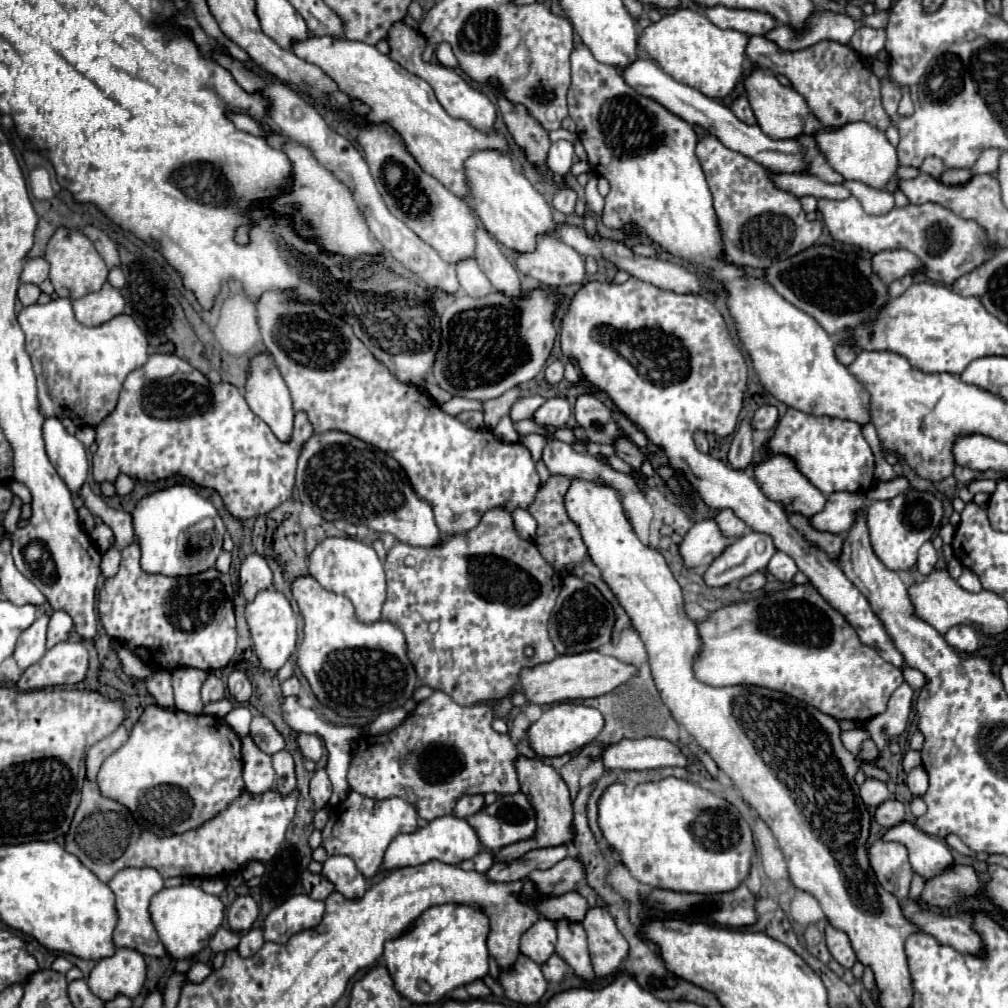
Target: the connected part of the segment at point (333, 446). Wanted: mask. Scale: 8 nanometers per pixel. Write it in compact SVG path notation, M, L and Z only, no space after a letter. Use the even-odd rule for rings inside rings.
M342 431L314 433L298 459L296 491L304 505L310 505L326 521L350 521L366 525L376 533L392 533L398 541L414 547L442 543L432 507L418 499L404 469L388 453Z

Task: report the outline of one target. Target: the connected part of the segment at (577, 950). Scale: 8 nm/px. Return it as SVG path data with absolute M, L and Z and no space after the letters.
M560 921L556 925L558 929L558 943L556 943L556 953L574 969L574 973L584 979L588 985L594 983L596 975L592 971L590 963L590 951L588 951L588 941L586 941L586 931L582 923L566 923Z

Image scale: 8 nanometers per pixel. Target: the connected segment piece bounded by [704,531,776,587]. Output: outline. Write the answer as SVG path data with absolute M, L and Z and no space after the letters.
M750 531L744 537L734 539L724 549L724 555L704 571L704 583L708 587L724 587L740 581L764 569L774 553L776 547L768 535Z

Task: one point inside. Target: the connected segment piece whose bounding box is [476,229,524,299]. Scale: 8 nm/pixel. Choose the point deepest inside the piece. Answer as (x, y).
(502, 274)

